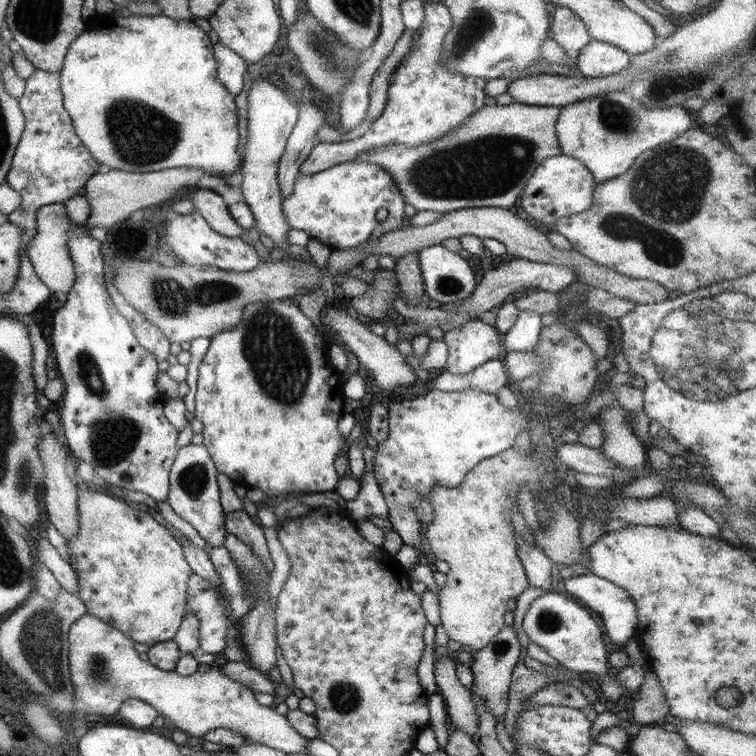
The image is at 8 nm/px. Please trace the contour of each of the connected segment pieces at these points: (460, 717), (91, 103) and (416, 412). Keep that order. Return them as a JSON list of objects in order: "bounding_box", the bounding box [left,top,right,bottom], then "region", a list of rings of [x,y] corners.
[{"bounding_box":[433,655,477,735],"region":[[[446,655],[433,660],[433,678],[451,726],[467,735],[477,734],[477,714],[471,693],[457,680],[455,662]]]},{"bounding_box":[59,15,239,180],"region":[[[131,15],[127,26],[119,26],[110,16],[94,18],[87,23],[86,29],[73,39],[67,48],[61,70],[59,72],[59,90],[62,94],[62,105],[73,125],[75,134],[85,145],[95,162],[104,169],[115,169],[132,173],[148,173],[169,168],[201,168],[211,172],[211,176],[219,180],[227,180],[235,172],[239,172],[239,153],[237,144],[239,134],[237,128],[237,108],[234,95],[229,94],[217,80],[217,64],[213,58],[212,44],[207,33],[193,24],[192,20],[177,20],[165,15]]]},{"bounding_box":[373,387,529,550],"region":[[[462,387],[456,392],[440,392],[432,389],[427,394],[413,400],[401,400],[387,405],[388,433],[385,440],[375,444],[373,452],[373,477],[379,485],[383,500],[388,508],[388,520],[402,540],[419,550],[419,527],[421,521],[416,517],[412,503],[429,496],[435,486],[453,488],[459,486],[463,477],[481,460],[491,458],[513,446],[513,440],[519,432],[529,428],[529,416],[516,407],[509,410],[493,394],[484,394],[479,390]]]}]

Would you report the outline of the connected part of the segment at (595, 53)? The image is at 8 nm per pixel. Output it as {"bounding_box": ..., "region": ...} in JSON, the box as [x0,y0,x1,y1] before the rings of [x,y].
{"bounding_box":[575,40,631,78],"region":[[[589,40],[579,50],[575,73],[587,78],[601,78],[623,70],[631,63],[631,56],[616,46]]]}

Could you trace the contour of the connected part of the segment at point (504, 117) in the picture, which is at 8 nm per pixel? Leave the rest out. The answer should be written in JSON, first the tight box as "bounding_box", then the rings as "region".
{"bounding_box":[353,103,561,215],"region":[[[521,103],[508,105],[483,105],[463,120],[457,128],[445,132],[433,142],[407,148],[403,144],[389,144],[383,148],[369,148],[367,152],[357,154],[353,160],[371,162],[391,175],[395,181],[403,202],[418,210],[431,210],[443,215],[449,211],[497,207],[513,209],[517,196],[523,190],[529,177],[543,158],[557,156],[560,148],[555,137],[555,120],[561,107],[527,106]]]}

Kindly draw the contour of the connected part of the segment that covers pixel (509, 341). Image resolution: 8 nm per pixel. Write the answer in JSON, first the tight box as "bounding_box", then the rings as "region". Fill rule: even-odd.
{"bounding_box":[501,311,541,353],"region":[[[519,311],[513,327],[501,335],[502,353],[533,350],[541,330],[540,315],[537,312]]]}

